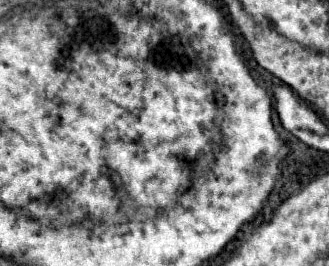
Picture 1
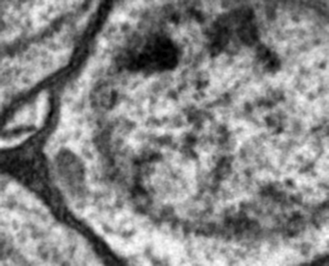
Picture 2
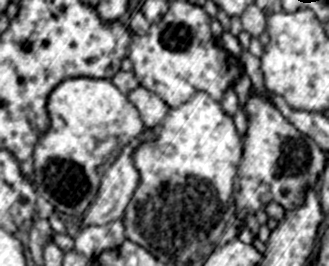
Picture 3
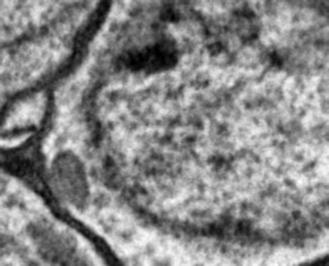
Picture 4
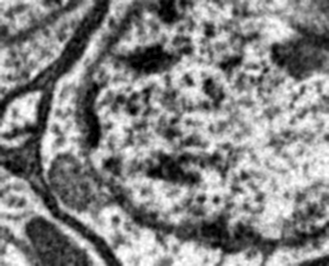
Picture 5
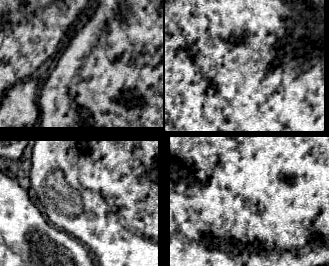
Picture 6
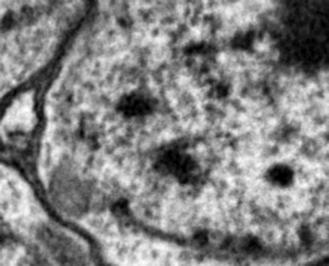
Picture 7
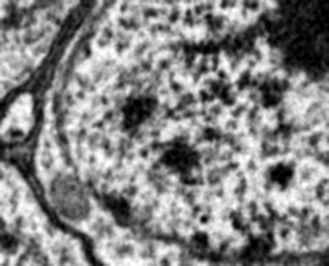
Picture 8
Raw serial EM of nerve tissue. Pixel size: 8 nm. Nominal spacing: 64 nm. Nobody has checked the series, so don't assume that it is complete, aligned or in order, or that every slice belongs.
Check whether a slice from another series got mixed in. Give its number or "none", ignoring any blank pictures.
3

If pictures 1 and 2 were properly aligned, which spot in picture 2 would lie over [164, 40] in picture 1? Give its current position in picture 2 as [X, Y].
[164, 40]

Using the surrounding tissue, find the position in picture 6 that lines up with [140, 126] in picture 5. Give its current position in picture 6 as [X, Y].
[138, 120]

